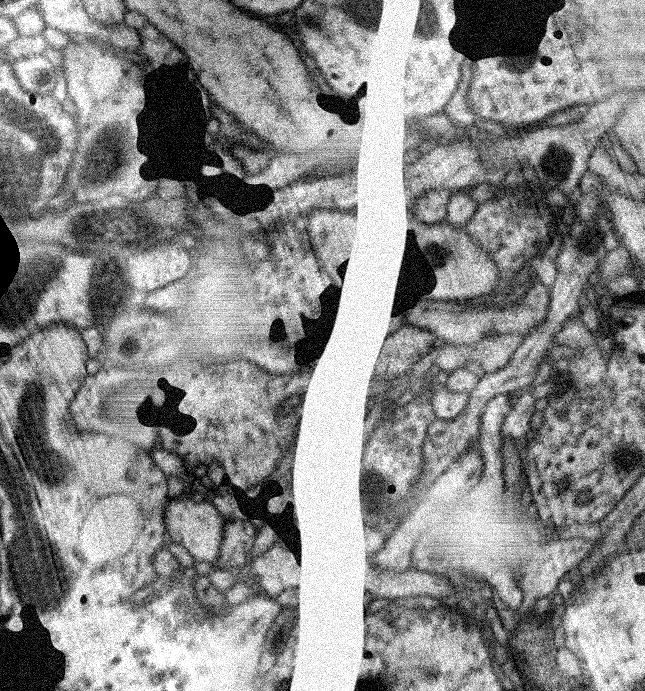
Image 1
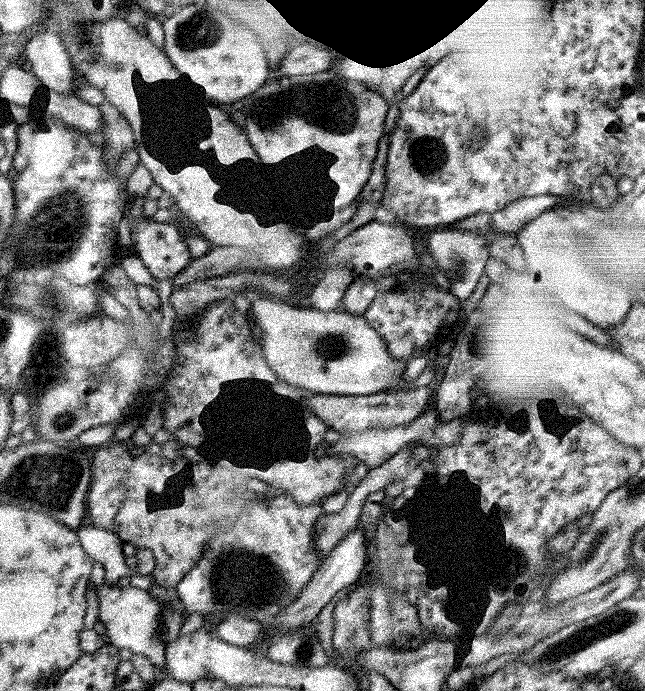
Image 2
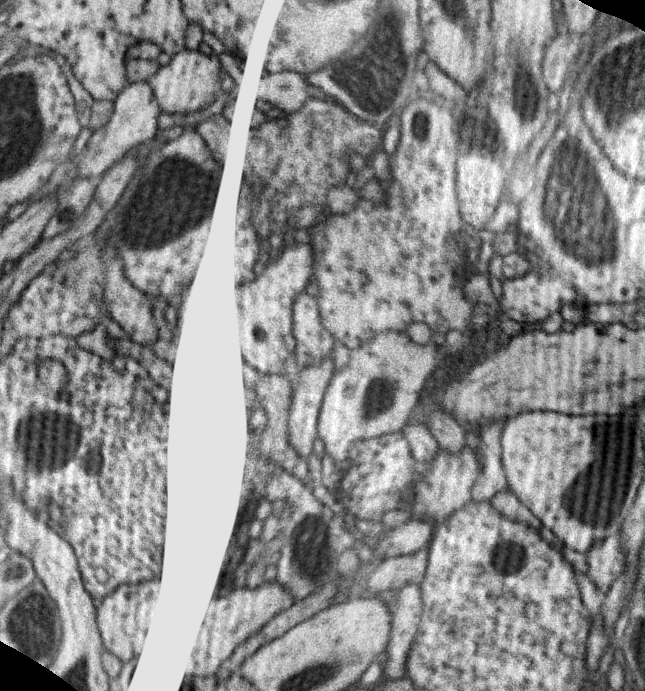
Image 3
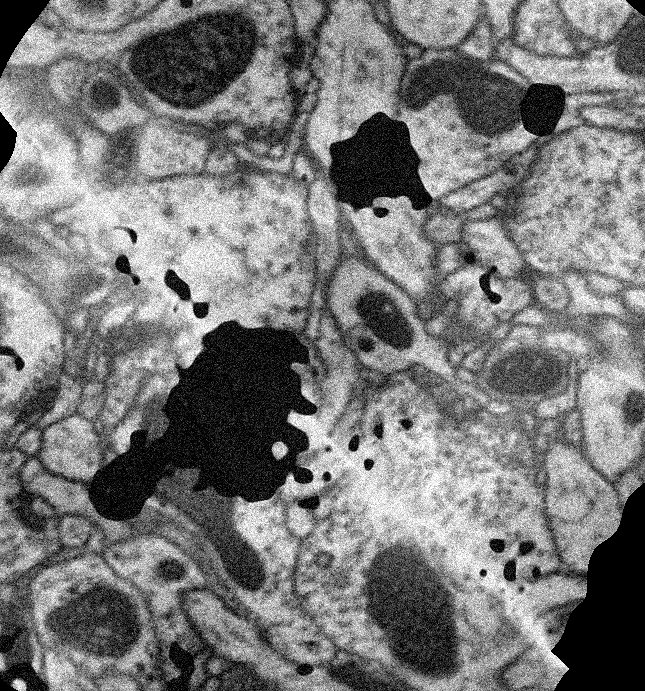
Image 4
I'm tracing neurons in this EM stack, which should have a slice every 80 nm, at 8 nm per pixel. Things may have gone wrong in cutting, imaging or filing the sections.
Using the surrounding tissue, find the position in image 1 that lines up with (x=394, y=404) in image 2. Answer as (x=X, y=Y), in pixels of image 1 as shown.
(x=506, y=306)

